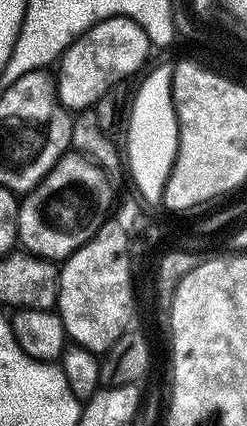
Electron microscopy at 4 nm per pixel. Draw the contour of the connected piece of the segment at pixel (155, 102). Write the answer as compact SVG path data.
M171 64L156 65L152 70L150 69L139 78L136 85L134 111L130 111L130 127L126 142L126 148L128 148L128 153L126 149L126 169L128 165L128 173L136 184L135 192L144 201L148 199L156 201L162 193L160 189L166 187L170 179L170 171L174 167L180 134L176 104L172 98L173 66Z

